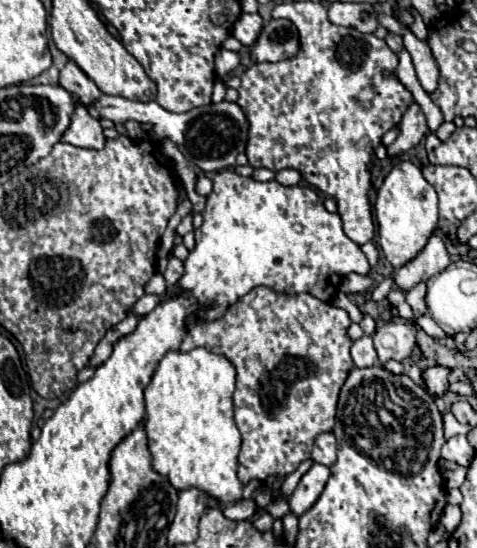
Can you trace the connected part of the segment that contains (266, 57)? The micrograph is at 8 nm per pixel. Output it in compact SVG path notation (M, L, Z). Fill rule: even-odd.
M284 18L268 22L252 46L252 58L256 62L280 62L294 58L298 52L298 30L290 20Z

